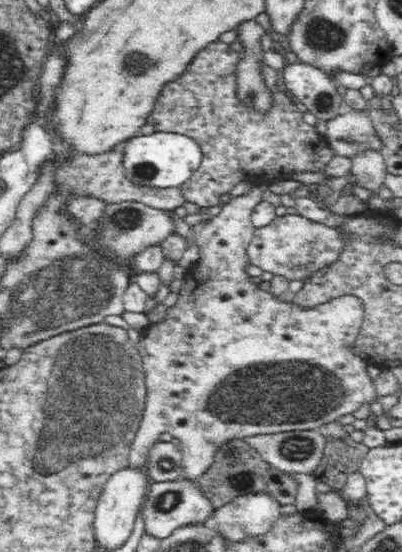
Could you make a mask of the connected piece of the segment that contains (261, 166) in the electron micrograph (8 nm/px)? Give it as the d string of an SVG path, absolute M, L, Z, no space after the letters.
M215 41L208 47L204 47L194 61L186 67L186 70L175 79L175 84L167 84L163 89L163 96L159 98L159 104L155 105L155 112L151 112L151 120L147 123L153 126L157 132L173 132L190 136L199 144L203 153L202 161L189 180L179 186L187 201L195 204L195 208L215 208L220 205L220 200L227 193L231 193L236 184L275 184L279 180L291 180L291 176L299 176L299 172L315 172L319 176L319 184L309 185L312 195L316 195L317 188L323 188L323 184L331 184L331 176L327 176L327 164L335 160L333 150L323 136L315 131L315 127L303 121L303 113L289 99L286 92L279 92L275 86L273 76L279 76L277 71L267 65L261 65L261 74L267 76L267 82L271 86L274 104L268 113L260 113L252 106L248 106L237 95L237 71L239 52L231 50L229 44Z

